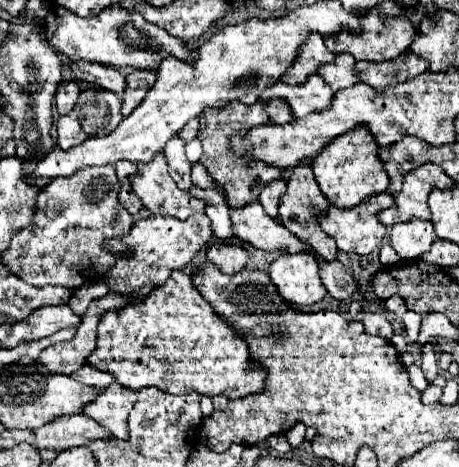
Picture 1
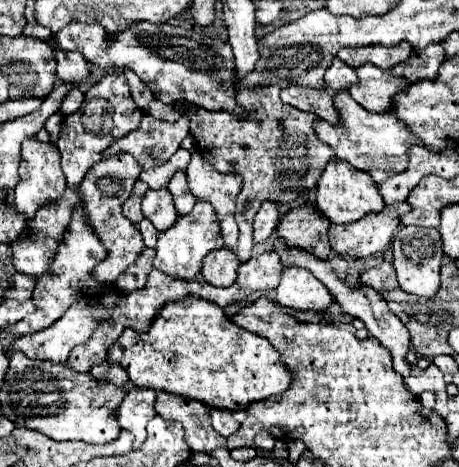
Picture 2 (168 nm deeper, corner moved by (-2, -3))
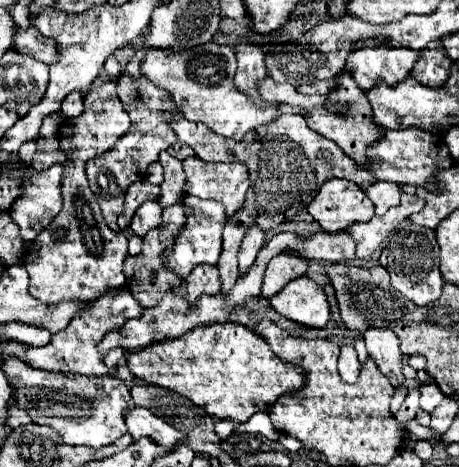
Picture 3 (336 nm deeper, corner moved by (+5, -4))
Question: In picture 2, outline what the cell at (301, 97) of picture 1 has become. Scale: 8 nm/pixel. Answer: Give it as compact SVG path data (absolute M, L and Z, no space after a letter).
M338 91L332 101L338 113L338 125L316 119L316 135L322 143L328 143L332 151L336 151L336 159L348 161L352 167L370 173L376 183L382 183L390 175L406 169L408 149L412 145L420 145L420 139L410 135L402 121L398 121L392 113L370 113L368 109L360 107L348 95L348 91Z

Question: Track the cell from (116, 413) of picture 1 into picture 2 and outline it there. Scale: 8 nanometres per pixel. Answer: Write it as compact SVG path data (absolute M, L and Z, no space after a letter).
M130 389L116 411L116 421L120 423L122 429L130 431L134 435L134 449L142 447L146 439L146 423L156 415L154 409L154 391L152 389Z

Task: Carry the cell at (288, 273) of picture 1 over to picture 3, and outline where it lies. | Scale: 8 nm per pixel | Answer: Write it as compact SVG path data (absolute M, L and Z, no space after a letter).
M301 276L291 280L271 300L275 312L307 328L325 328L329 322L329 304L321 286Z

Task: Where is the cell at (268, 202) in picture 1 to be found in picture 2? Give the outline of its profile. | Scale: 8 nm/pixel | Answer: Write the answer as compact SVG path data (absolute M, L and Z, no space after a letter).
M266 199L262 203L262 207L260 207L260 211L256 213L256 219L254 219L254 241L256 243L266 241L274 233L276 223L278 223L278 217L280 217L278 205Z

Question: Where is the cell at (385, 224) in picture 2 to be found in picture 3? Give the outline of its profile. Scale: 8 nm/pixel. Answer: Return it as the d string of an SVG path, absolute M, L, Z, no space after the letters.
M403 194L401 204L389 208L387 214L373 216L369 222L363 222L363 224L353 224L347 232L357 242L357 258L373 256L373 252L379 250L379 246L391 234L391 230L398 228L413 212L419 212L423 204L425 200L421 200L419 196Z

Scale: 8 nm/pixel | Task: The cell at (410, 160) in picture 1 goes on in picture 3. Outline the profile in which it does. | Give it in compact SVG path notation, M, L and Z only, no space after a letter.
M379 182L379 184L369 186L365 190L365 194L375 204L375 214L377 216L383 216L391 206L397 206L399 204L399 198L401 198L399 186L397 184L385 184L385 182Z

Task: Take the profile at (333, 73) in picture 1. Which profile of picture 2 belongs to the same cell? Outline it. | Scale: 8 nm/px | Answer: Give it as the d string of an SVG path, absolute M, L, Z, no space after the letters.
M370 63L356 67L356 75L360 83L356 83L356 87L348 87L348 93L356 103L372 113L386 111L392 105L392 97L408 87L406 79L396 77L390 71L382 71Z

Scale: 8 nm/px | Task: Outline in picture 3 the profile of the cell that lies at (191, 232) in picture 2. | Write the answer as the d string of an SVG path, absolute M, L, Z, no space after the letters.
M191 195L184 196L183 206L185 210L190 211L187 215L187 224L181 230L175 244L169 250L165 250L165 254L161 258L163 258L165 266L171 268L177 276L187 278L189 272L199 264L211 264L211 266L217 264L219 254L221 254L221 234L223 234L225 222L227 222L227 214L225 214L225 206L221 202L201 200L201 198Z

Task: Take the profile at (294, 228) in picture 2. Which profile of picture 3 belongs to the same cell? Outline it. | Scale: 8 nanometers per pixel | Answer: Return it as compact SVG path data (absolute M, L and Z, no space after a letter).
M279 254L277 258L273 258L265 270L263 276L263 284L261 284L261 298L271 298L277 292L281 292L281 288L293 280L303 276L307 270L307 260L293 256L293 254Z

